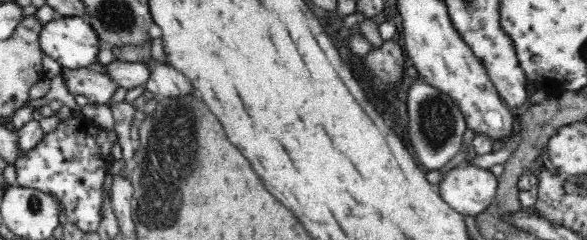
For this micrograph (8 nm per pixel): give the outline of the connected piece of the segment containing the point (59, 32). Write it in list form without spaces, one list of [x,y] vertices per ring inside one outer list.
[[[58,17],[47,22],[41,28],[39,45],[44,55],[58,61],[63,69],[88,68],[97,63],[97,53],[102,49],[95,30],[83,17]]]

